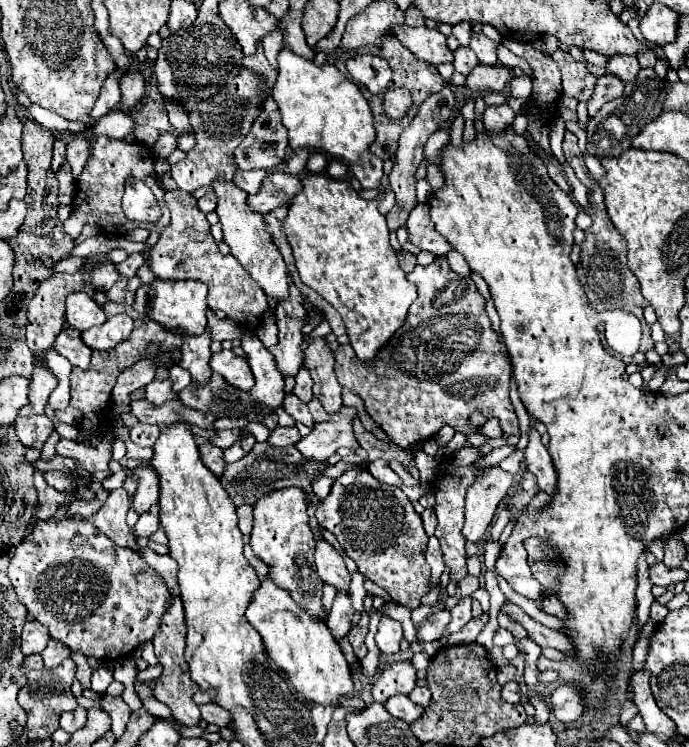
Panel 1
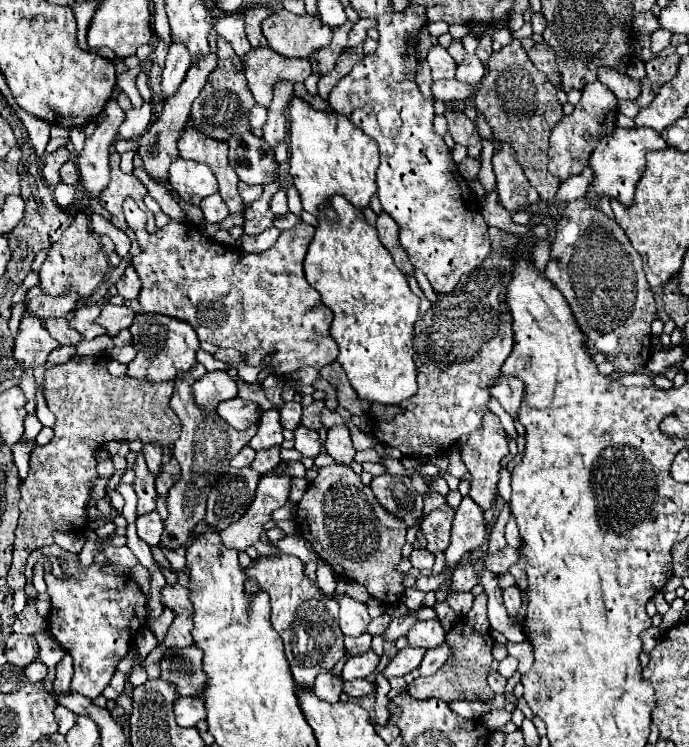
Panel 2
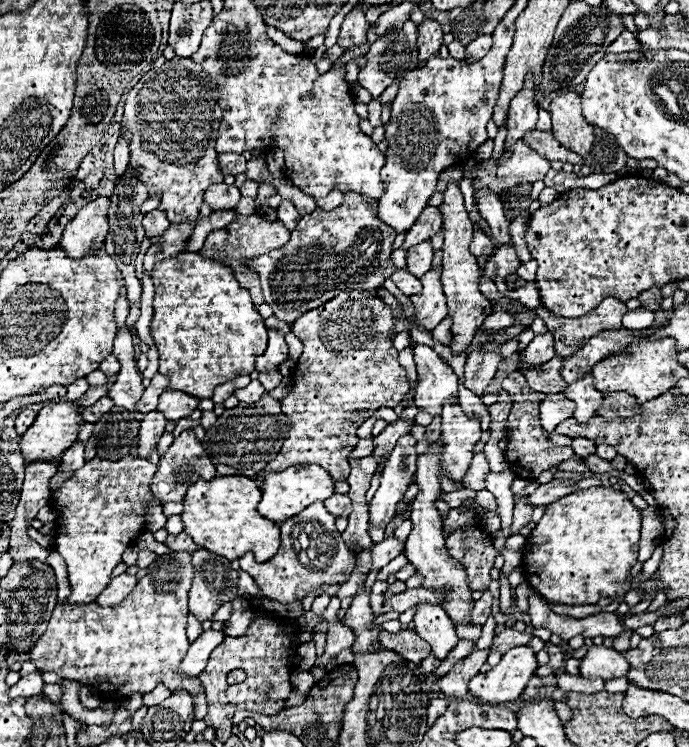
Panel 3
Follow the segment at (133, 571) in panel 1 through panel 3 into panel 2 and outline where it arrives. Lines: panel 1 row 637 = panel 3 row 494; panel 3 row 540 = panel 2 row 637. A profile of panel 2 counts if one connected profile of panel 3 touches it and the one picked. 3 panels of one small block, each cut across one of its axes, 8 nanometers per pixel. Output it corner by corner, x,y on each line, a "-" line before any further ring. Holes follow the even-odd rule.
68,562
70,580
58,580
52,574
46,574
44,580
48,584
48,594
52,600
52,610
48,616
48,632
60,642
60,646
74,658
74,676
72,676
72,690
80,692
88,698
96,698
102,694
104,686
112,680
116,672
116,664
128,654
130,644
138,630
146,624
146,596
140,586
130,576
106,576
100,566
92,564
88,570
80,570
80,564

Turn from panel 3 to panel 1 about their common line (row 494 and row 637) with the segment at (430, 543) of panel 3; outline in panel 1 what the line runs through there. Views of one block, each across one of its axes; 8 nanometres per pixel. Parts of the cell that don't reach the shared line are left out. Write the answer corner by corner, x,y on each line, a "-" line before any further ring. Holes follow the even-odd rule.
436,610
436,612
432,612
432,614
418,626
416,638
418,638
420,642
434,642
434,640
438,640
438,638
446,632
448,622
450,622
450,612
446,612
446,610

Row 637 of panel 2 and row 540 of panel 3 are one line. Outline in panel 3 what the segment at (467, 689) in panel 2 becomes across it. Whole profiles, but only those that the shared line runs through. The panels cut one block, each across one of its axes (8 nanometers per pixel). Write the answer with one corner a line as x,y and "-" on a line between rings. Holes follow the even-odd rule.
480,524
456,530
446,538
446,548
448,554
464,566
469,588
473,591
487,589
490,582
488,574
498,556
488,532
484,532

